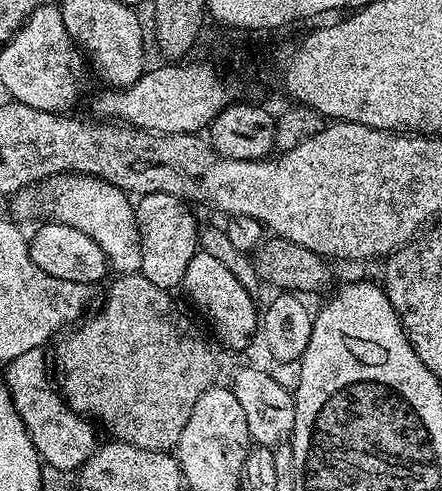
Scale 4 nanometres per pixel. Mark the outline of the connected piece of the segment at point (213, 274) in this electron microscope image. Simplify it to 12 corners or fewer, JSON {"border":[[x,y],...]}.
{"border":[[198,250],[180,288],[234,352],[246,340],[248,290]]}

